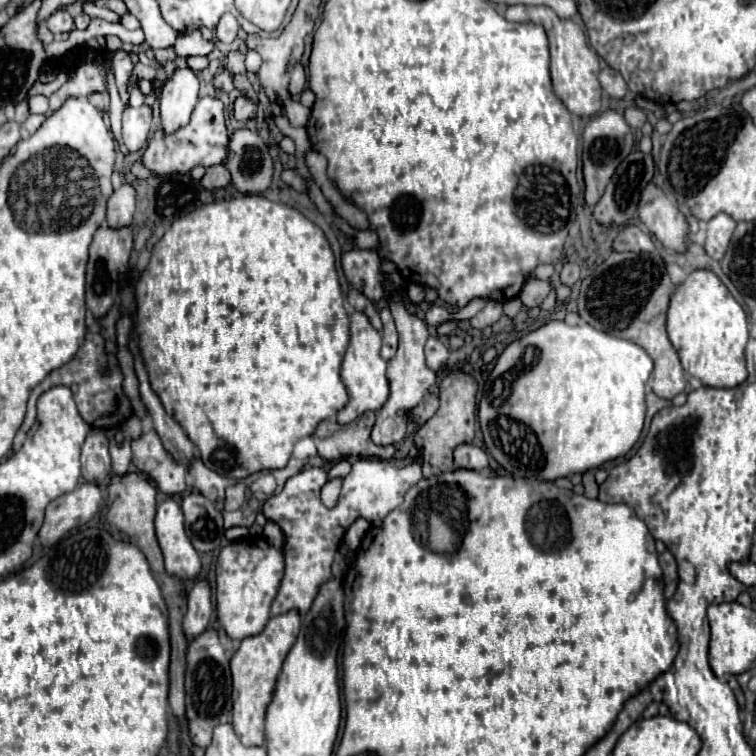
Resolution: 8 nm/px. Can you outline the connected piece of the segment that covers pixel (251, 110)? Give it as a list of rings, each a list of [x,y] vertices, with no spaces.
[[[238,95],[234,101],[234,117],[238,121],[248,121],[248,119],[256,119],[256,103],[246,97],[246,95]]]

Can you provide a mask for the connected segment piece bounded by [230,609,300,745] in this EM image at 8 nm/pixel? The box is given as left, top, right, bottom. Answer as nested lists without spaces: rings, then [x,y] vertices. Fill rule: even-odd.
[[[288,611],[284,615],[270,617],[264,631],[252,637],[242,639],[238,651],[234,653],[230,661],[232,671],[232,725],[236,735],[244,745],[264,745],[264,715],[272,701],[274,687],[282,669],[282,663],[290,651],[290,647],[296,641],[296,635],[300,631],[300,613]]]

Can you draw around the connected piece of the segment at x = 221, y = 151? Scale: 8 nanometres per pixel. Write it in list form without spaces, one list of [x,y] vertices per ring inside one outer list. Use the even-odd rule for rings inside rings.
[[[202,97],[188,121],[188,125],[176,129],[176,133],[164,133],[164,129],[156,129],[148,147],[142,155],[144,167],[148,167],[156,175],[172,175],[172,173],[188,173],[192,167],[202,165],[218,165],[226,161],[226,119],[224,119],[224,103],[218,97]]]

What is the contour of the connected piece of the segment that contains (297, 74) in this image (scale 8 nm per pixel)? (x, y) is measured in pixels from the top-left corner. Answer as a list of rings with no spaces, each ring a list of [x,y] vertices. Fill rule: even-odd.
[[[298,63],[298,65],[294,67],[294,71],[292,71],[292,79],[290,79],[290,87],[288,87],[290,95],[300,95],[302,89],[304,89],[304,85],[306,85],[304,67],[302,67],[302,63]]]

